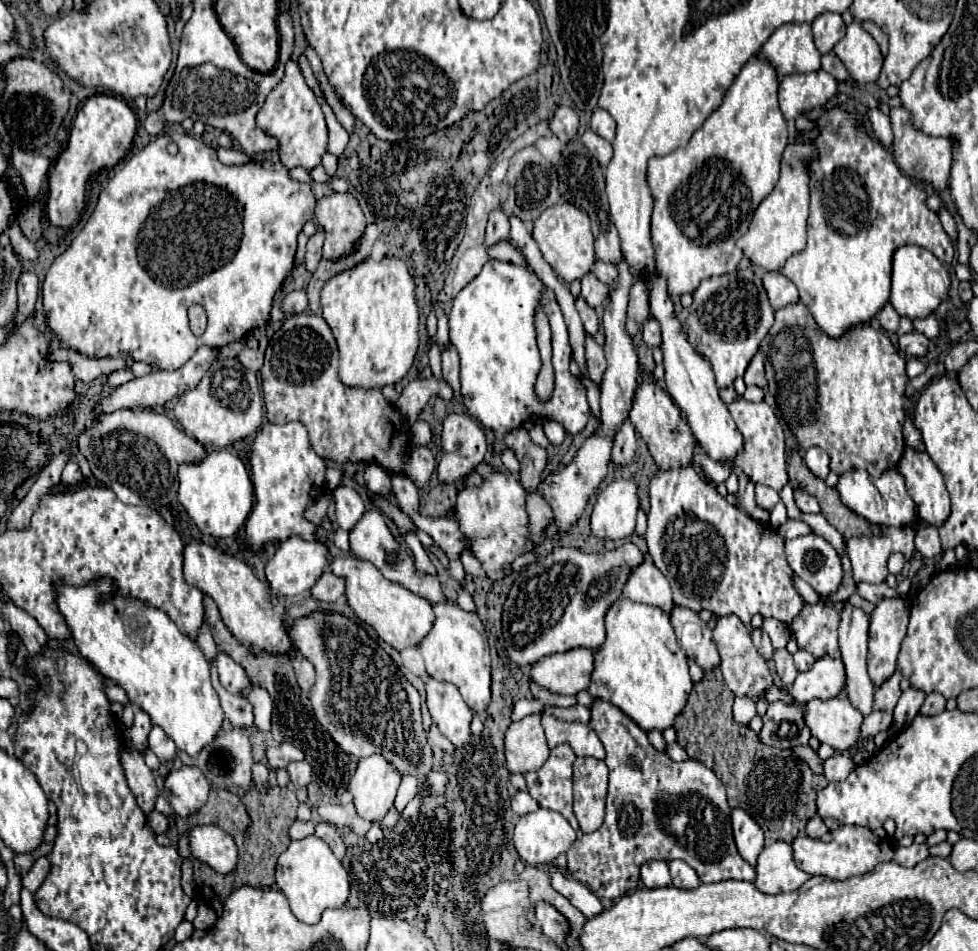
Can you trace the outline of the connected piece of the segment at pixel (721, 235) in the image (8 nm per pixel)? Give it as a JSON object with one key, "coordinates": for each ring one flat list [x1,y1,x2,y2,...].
{"coordinates":[[753,56,733,82,733,88,729,88,729,96,725,96,721,108,717,108,705,124,693,132,689,142,683,148,679,146,665,156,653,156,649,160,647,182,655,200,651,218,655,262,657,272,667,278,667,290,671,296,681,296,685,292,693,294,701,280,733,272,743,258,735,242,747,232,749,220,761,200,773,192,779,180,779,162,789,138,777,90,779,74,775,66,763,56]]}

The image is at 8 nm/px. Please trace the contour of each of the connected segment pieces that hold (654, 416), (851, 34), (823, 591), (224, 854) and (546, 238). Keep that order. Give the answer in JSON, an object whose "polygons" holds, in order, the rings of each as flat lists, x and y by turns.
{"polygons":[[[641,366,641,384,635,390,633,396,633,408,631,408,631,422,637,428,637,432,641,434,643,442,647,444,653,460,657,462,657,466,661,470,669,470,669,468,679,468,679,466,687,466,693,460,693,436,689,432,687,422,681,416,681,410,673,404,673,398,655,384,653,376]],[[851,22,847,26,847,34,835,44,833,52,845,64,859,86,875,82,879,78,883,66,879,44,867,30,863,30,859,22]],[[817,534,787,540,785,556,793,572,809,582,821,596,835,592,843,580,841,562,835,548]],[[193,826,187,832,187,840,189,840,189,850,191,856,203,864,207,864,209,868,213,868,219,874,231,874,237,868,237,846,231,834,221,832,219,826]],[[557,204,553,208,547,208,535,222,533,222,533,240,539,244,543,258,551,264,555,274,571,284,573,280,581,280,585,274,591,272,595,264,595,252,593,252,593,234,591,234,591,222,585,212,581,212,573,204]]]}

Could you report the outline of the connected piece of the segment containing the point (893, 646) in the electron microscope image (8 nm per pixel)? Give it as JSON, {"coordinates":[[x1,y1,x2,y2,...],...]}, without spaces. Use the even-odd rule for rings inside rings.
{"coordinates":[[889,598,881,600,871,614,871,626,869,626,869,654,867,654,867,668,873,684,879,688,883,682,887,682,895,670,897,670,897,658,901,652,901,642,905,638,909,624,909,606,903,598]]}

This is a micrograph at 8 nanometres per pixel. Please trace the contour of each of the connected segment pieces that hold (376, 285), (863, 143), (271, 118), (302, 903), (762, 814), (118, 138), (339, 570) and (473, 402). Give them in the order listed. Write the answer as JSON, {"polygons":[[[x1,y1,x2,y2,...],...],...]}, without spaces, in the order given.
{"polygons":[[[371,256,365,258,363,262,359,262,353,268,347,268,339,274,335,274,333,278,329,278,321,290,321,308,323,308,323,318,329,324,329,328,333,330,333,336,337,340,339,346,339,378,343,384,347,386,361,386,361,388,383,388,387,384,397,384,399,380,403,380,403,376,407,374,407,370,413,364,413,358,417,354,419,348,419,308,417,308,417,300,415,300,415,282,413,276,407,268,407,264,397,258,397,256,385,256,381,262,375,262]],[[831,108,817,120,817,130,819,136,815,138,815,156,807,166,811,192,807,246,803,252,793,254,779,272,785,272,785,276,799,288,801,302,811,310,819,328,837,338,851,326,871,320,889,300,891,266,897,248,917,244,941,260,943,226,937,212,927,210,925,188,901,172,893,154,889,154,889,150,885,150,885,146,867,132,867,126,857,112]],[[289,60,285,66,285,78,279,82,277,88,269,94,265,108,257,114,257,124,269,136,277,138,279,142,279,158,287,168,305,168,311,172,315,166,321,164,321,156,327,152,327,126,323,112,315,100,315,94,305,84,305,78,297,66,297,62]],[[317,836,293,840,277,862,277,886,287,896,291,912,305,924,317,924,323,910,341,908,349,898,349,876,341,860]],[[705,670,701,682,693,684,687,704,673,724,677,732,677,742,681,744,679,738,691,738,691,758,707,754,709,748,709,752,713,754,713,772,725,784,727,802,731,808,743,808,749,790,749,816,763,828,767,844,773,844,777,840,791,842,797,836,803,836,807,822,813,816,817,816,817,788,813,772,791,750,765,746,749,726,737,724,731,712,733,698,733,692,729,692,729,688,723,682,721,670]],[[93,96,89,98,73,120,69,134,69,144,59,156,49,174,49,194,47,194,47,218,53,226,71,228,77,224,85,210,85,186,89,176,102,169,111,169,129,152,137,132,137,116,127,106,125,100,115,96]],[[337,556,329,562,331,572,339,578,345,578,345,594,347,604,351,606,353,614,367,626,371,626,377,636,393,646,395,650,403,650,407,646,417,646,431,630,433,626,433,608,429,600,421,600,419,596,413,596,409,590,401,588,399,584,393,584,373,568,373,564,359,560,355,556]],[[489,260,483,270,453,298,451,312,449,312,449,338,451,344,459,350,461,358,461,392,463,392,463,404,469,410,473,418,477,418,485,428,493,430,497,436,503,436,515,428,521,428,523,422,545,418,559,422,567,434,575,436,579,434,587,420,589,420,589,406,587,406,587,388,581,380,581,376,573,376,569,370,571,364,571,346,567,338,567,324,563,320,561,308,555,300,549,300,545,304,551,330,553,330,553,368,555,368,555,392,549,402,541,404,535,398,535,380,541,370,541,356,535,342,533,332,533,312,535,304,541,300,545,290,545,284,539,280,539,276,533,272,531,266,515,266,511,262,501,260]]]}

